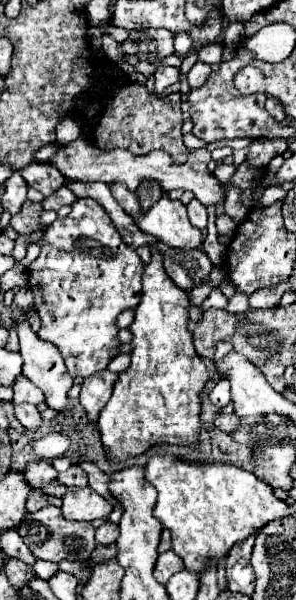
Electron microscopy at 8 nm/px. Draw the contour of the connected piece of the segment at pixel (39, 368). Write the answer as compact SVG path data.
M26 320L18 322L16 326L18 330L18 338L20 338L20 356L24 360L24 366L22 366L22 374L34 382L46 396L46 404L50 408L54 408L56 412L62 412L66 414L68 412L68 390L72 388L72 376L66 372L66 366L64 366L64 360L60 356L60 352L56 350L56 346L52 346L50 342L44 342L40 340L32 330L30 330L30 324Z

